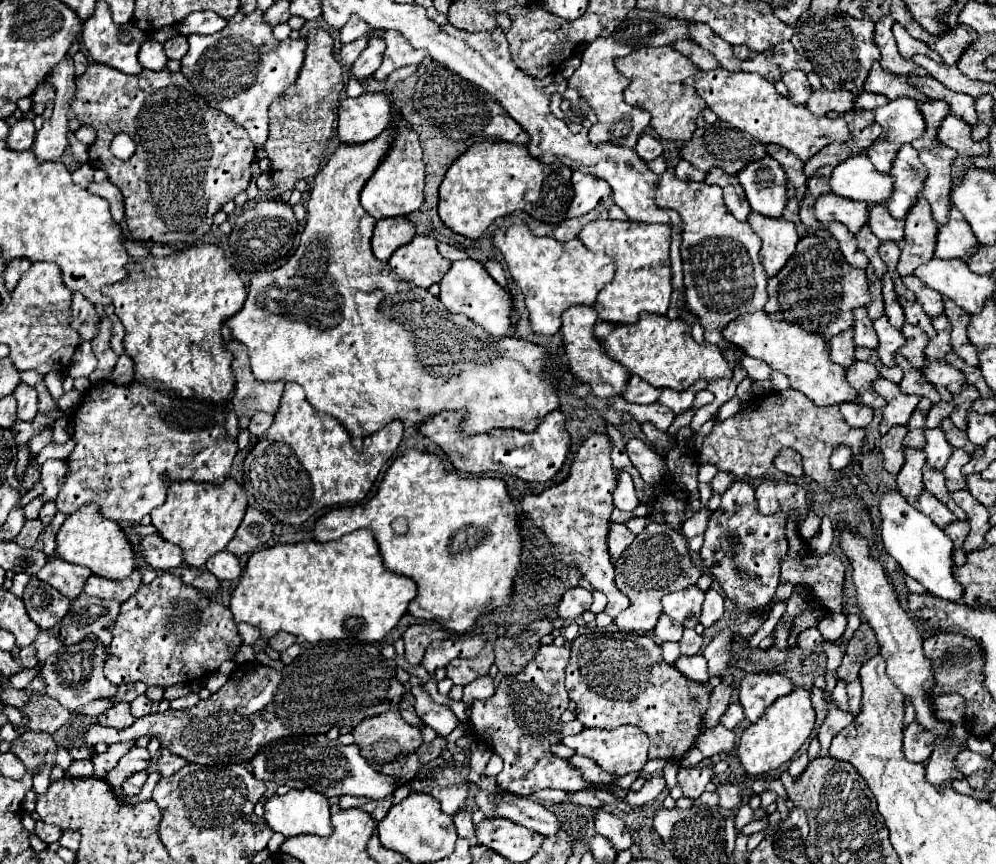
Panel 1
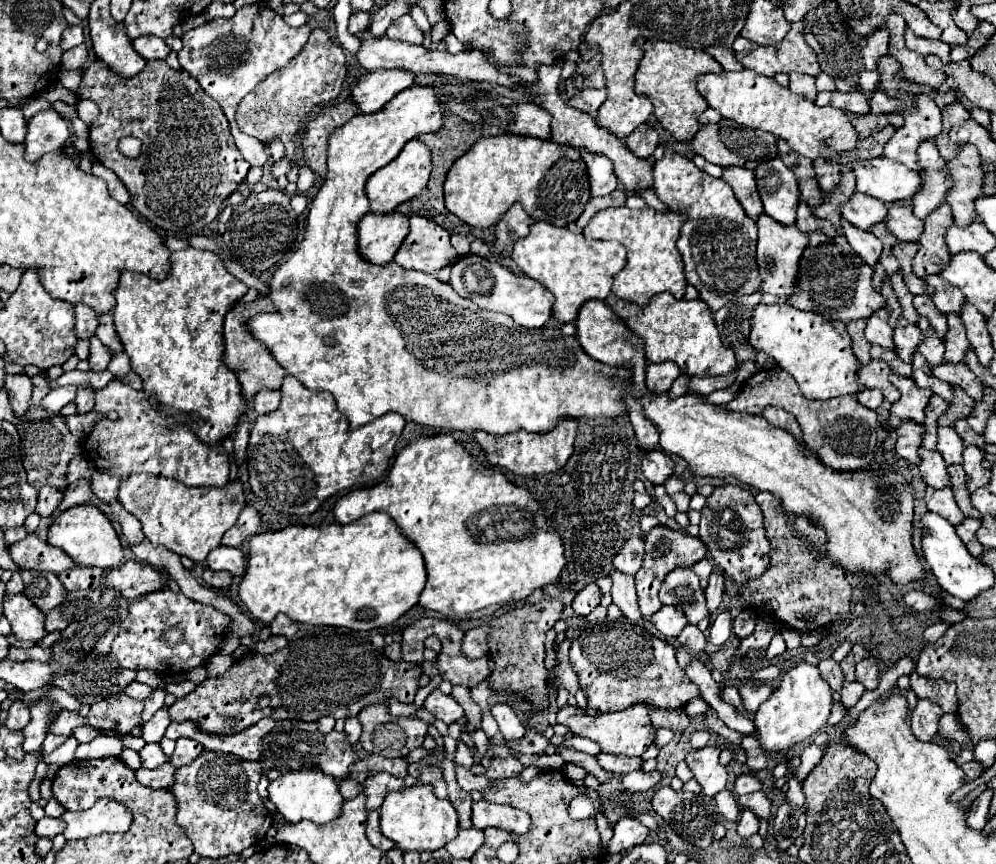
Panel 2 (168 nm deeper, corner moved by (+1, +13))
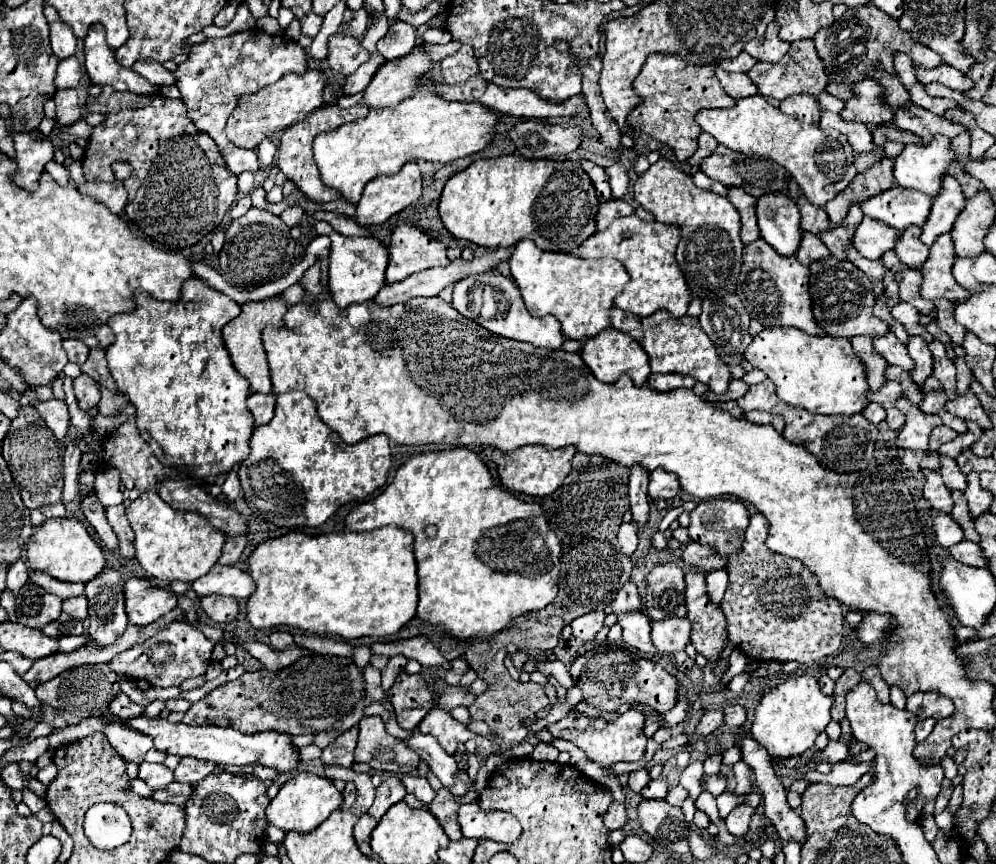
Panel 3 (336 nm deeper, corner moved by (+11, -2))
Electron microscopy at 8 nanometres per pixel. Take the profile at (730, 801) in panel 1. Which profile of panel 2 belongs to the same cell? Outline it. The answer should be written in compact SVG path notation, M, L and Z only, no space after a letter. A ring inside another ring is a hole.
M739 775L737 779L735 779L735 787L733 787L733 795L735 797L741 797L741 795L745 795L745 793L753 793L753 791L759 791L759 789L763 789L763 785L761 785L761 781L757 779L757 777L753 777L753 775Z

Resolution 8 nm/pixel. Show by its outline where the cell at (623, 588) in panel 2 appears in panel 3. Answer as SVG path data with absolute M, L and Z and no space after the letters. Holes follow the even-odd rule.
M623 612L617 616L617 624L623 628L625 644L629 644L637 650L643 650L647 654L657 654L651 638L649 638L651 624L643 612Z

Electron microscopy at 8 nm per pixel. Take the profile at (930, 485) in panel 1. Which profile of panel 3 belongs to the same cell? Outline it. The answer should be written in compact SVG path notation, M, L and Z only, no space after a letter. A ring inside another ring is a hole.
M951 492L953 494L953 502L955 502L955 506L953 506L953 512L951 512L951 518L961 526L961 530L963 530L963 534L965 534L965 538L967 540L973 540L973 542L979 542L979 536L977 536L977 530L975 530L975 526L973 526L973 518L971 518L971 514L969 514L969 510L967 510L967 500L965 500L965 496L963 496L963 492Z

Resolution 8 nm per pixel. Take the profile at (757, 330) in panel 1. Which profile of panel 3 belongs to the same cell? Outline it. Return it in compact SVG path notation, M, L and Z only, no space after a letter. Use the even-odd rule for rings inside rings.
M763 328L745 350L745 360L763 370L775 384L777 396L791 406L801 406L811 414L859 414L867 400L865 368L853 356L849 338L811 336L797 328Z

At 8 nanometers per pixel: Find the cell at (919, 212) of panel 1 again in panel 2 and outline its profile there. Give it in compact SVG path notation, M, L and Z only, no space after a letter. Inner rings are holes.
M945 203L939 209L935 209L927 219L925 219L925 231L921 239L917 241L919 251L913 259L913 271L917 277L927 277L927 275L939 275L943 271L943 265L951 259L951 253L945 243L945 233L953 225L951 217L951 207Z

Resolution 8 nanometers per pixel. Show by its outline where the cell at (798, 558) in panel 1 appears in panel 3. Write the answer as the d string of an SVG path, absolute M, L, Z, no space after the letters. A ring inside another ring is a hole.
M761 512L753 514L741 554L727 562L729 586L721 610L727 618L731 644L757 662L797 660L807 664L831 656L843 638L841 604L821 594L817 578L799 560L771 552L765 544L767 534L767 518Z

